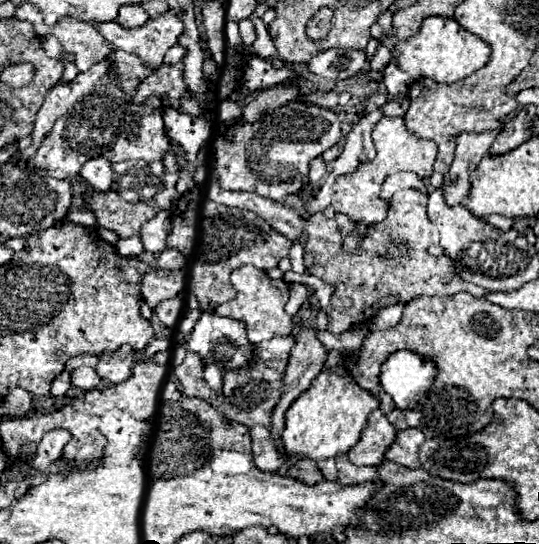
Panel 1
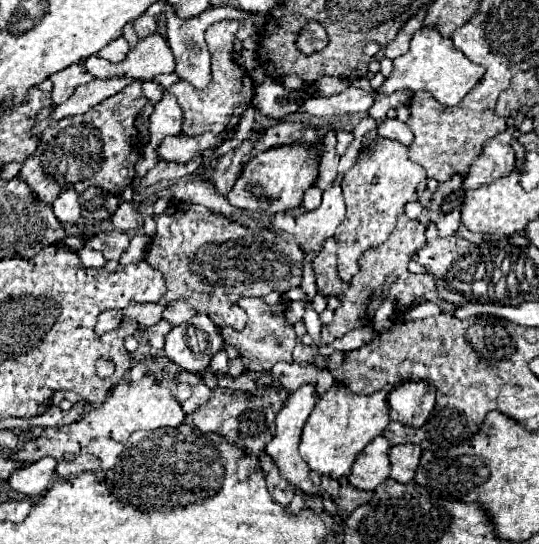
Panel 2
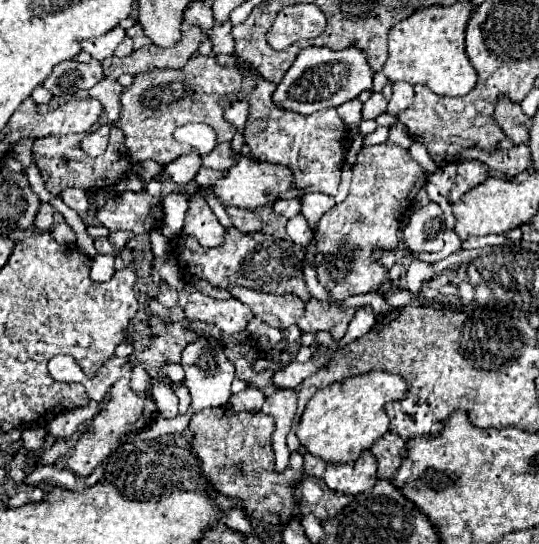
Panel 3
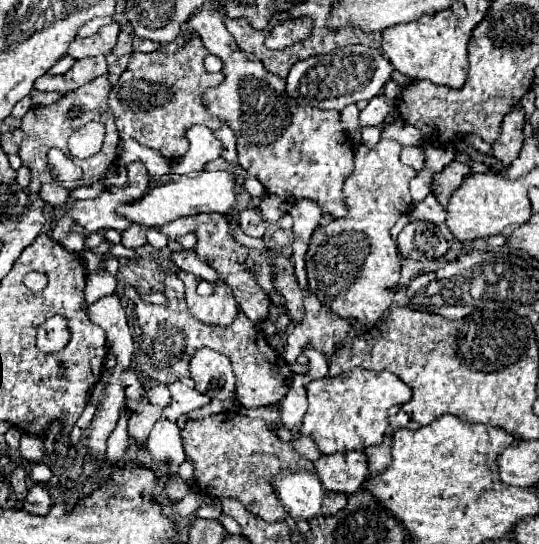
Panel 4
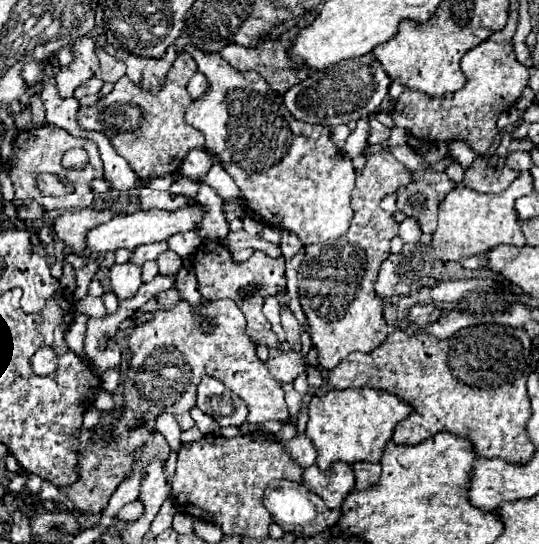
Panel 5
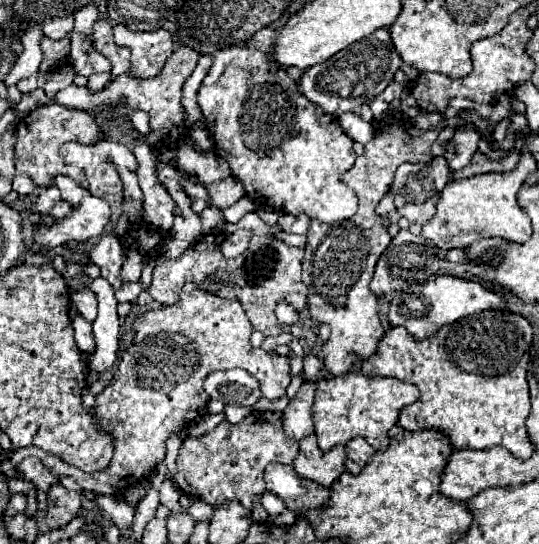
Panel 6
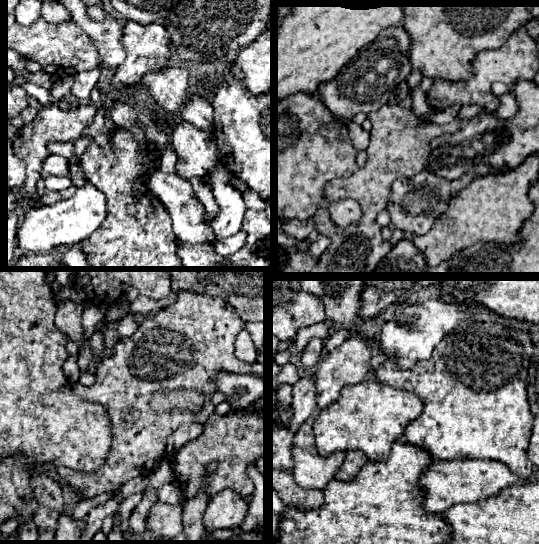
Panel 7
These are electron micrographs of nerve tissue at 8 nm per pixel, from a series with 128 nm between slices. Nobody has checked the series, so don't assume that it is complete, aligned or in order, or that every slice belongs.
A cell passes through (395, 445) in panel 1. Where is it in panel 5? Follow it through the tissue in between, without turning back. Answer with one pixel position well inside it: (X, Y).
(367, 474)

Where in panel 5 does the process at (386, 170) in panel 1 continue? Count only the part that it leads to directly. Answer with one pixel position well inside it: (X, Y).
(336, 282)

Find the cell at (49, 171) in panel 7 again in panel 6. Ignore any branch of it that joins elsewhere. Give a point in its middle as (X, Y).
(72, 193)

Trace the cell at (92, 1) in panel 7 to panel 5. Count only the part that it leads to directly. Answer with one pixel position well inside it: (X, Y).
(84, 68)

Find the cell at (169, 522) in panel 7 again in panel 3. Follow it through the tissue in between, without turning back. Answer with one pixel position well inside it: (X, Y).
(222, 541)

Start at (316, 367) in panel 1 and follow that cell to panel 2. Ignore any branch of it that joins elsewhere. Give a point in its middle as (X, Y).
(291, 419)

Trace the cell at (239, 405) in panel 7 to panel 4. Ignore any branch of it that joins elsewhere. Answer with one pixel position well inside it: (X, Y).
(212, 375)

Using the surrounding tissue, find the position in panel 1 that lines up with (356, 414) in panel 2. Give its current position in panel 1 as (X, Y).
(350, 394)

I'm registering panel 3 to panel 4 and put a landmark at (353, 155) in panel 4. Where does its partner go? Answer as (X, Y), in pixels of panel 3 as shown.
(353, 155)

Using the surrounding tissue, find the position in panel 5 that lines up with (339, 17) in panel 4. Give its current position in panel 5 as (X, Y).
(329, 34)

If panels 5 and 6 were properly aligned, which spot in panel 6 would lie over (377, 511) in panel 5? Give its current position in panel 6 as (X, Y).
(377, 495)

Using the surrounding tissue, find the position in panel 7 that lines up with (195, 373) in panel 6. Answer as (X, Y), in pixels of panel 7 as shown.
(188, 369)

